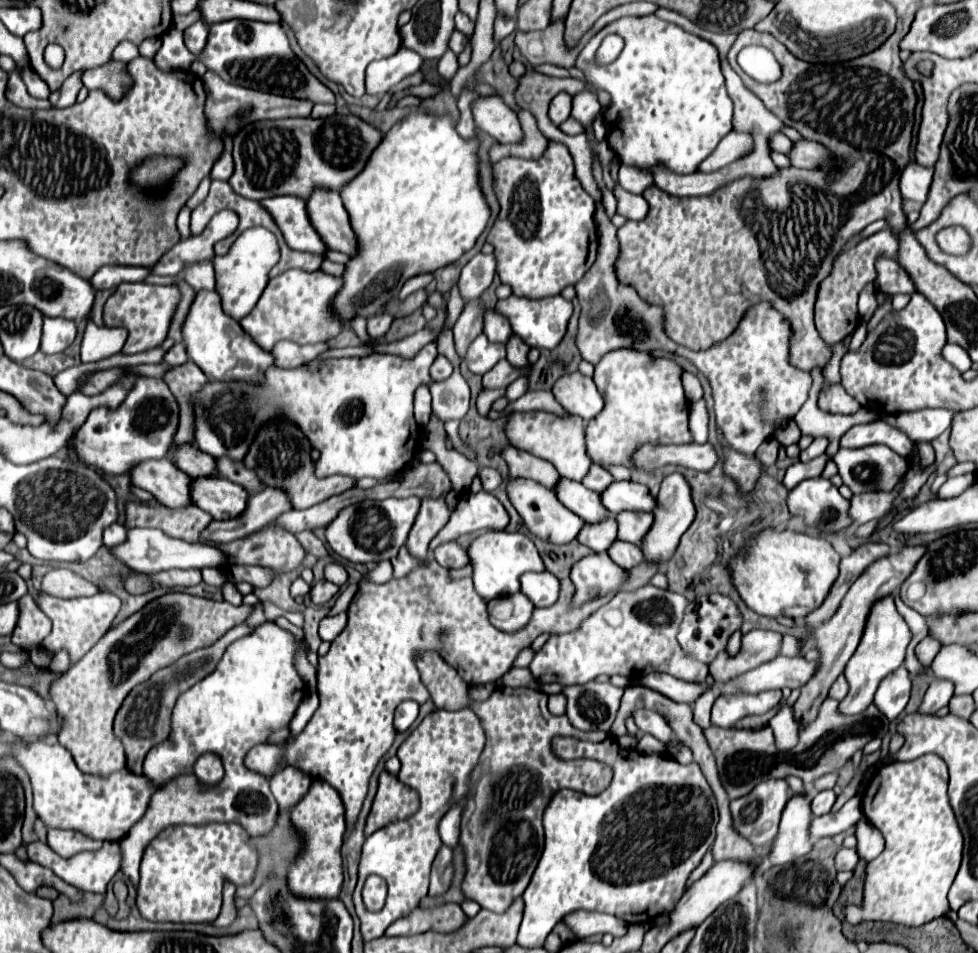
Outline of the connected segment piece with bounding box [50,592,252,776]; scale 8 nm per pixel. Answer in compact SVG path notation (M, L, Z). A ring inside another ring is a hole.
M168 592L148 602L140 612L128 616L128 620L116 624L78 666L68 670L68 676L62 676L62 682L50 686L50 698L64 720L58 742L72 752L78 768L92 776L110 776L126 768L124 744L116 740L112 722L128 692L148 680L156 670L176 662L182 654L210 646L230 628L244 622L250 612L252 606L246 604L234 606L186 592ZM182 632L188 636L182 638Z

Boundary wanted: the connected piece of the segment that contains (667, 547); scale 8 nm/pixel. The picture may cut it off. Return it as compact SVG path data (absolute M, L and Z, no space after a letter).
M678 472L666 476L662 486L660 486L660 494L656 496L654 524L652 524L650 532L646 534L646 538L642 542L644 562L666 562L674 554L674 550L680 542L680 536L688 530L694 516L696 516L696 508L692 504L692 494L690 494L690 488L688 488L688 480L684 480L684 476L678 474Z

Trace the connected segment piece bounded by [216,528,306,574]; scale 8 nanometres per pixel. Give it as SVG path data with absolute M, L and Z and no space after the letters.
M266 528L248 538L216 546L230 554L230 566L254 564L274 568L276 574L298 568L306 554L296 536L282 528Z

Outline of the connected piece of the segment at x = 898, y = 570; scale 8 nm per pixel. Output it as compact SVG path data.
M904 546L900 552L894 552L894 554L884 556L882 560L876 560L876 564L866 568L866 572L856 580L856 584L852 584L852 588L844 596L840 608L836 610L836 614L828 622L824 622L822 626L816 628L814 638L816 638L816 646L820 650L820 668L816 672L816 676L806 686L800 688L802 694L800 694L798 702L794 704L794 714L796 714L796 720L800 726L808 724L810 720L816 718L822 700L828 696L830 684L840 674L844 674L844 668L846 668L850 656L854 654L854 650L862 638L862 632L864 632L864 626L866 626L866 620L868 620L872 606L878 600L890 596L894 592L894 588L898 588L910 576L910 572L914 570L916 562L922 558L924 552L926 552L926 548L922 548L922 546L912 546L912 548Z

